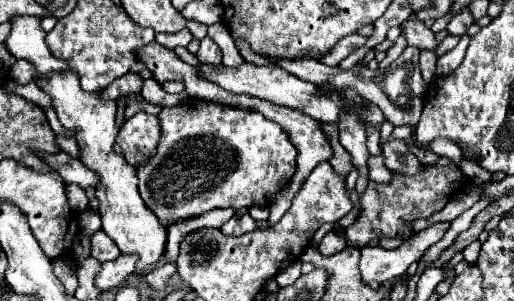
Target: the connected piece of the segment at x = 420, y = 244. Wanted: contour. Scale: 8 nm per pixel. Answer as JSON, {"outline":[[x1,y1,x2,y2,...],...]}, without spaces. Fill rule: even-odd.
{"outline":[[437,222,427,230,415,234,411,240,407,240,395,250,385,250,381,246,365,246,361,250,361,262,359,262,363,282,383,284,387,280,393,280,405,274,413,262,419,262,419,258,431,244,443,238,447,228,449,228,449,222]]}

